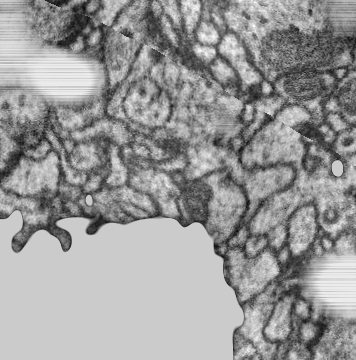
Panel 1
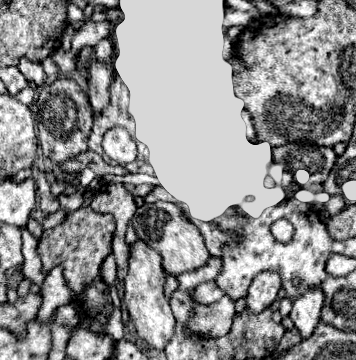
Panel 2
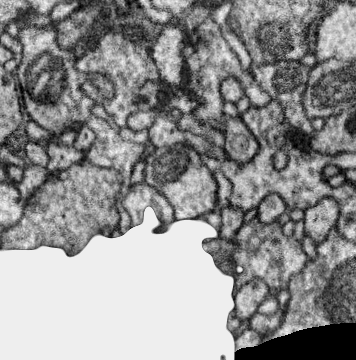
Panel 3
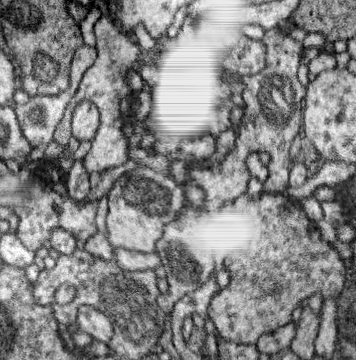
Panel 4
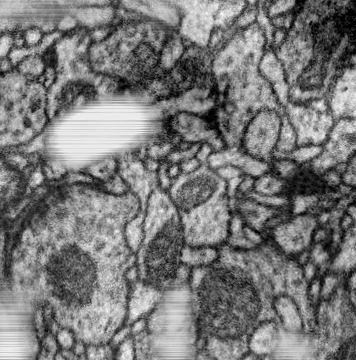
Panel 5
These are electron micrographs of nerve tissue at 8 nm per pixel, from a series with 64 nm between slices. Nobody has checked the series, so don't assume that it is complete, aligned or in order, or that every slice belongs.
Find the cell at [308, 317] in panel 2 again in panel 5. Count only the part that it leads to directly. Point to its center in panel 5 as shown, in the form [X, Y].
[353, 248]

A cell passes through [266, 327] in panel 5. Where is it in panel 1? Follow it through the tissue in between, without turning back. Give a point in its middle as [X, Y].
[278, 328]

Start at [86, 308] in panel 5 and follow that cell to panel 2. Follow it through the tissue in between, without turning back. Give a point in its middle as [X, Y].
[84, 241]

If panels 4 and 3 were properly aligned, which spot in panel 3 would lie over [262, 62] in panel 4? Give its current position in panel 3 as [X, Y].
[58, 44]

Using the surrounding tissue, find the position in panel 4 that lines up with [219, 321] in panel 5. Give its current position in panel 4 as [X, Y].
[139, 318]

